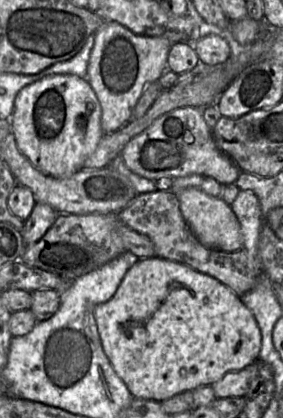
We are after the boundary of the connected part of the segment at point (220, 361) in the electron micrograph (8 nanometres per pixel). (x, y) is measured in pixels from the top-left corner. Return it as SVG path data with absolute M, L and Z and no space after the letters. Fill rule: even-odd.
M160 257L138 259L112 298L95 307L94 317L103 351L134 398L161 402L184 391L212 385L226 373L252 365L261 349L257 321L236 293L210 275Z

